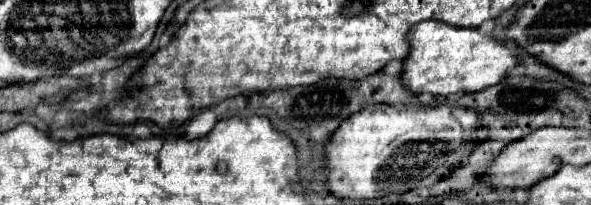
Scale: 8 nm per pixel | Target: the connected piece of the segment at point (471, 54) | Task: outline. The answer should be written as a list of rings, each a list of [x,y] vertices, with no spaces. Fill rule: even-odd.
[[[421,21],[409,29],[407,35],[409,53],[403,59],[401,83],[413,95],[453,95],[459,91],[483,91],[485,87],[497,85],[509,69],[517,65],[511,51],[499,45],[491,35],[477,33],[475,29],[457,29],[439,21]]]

